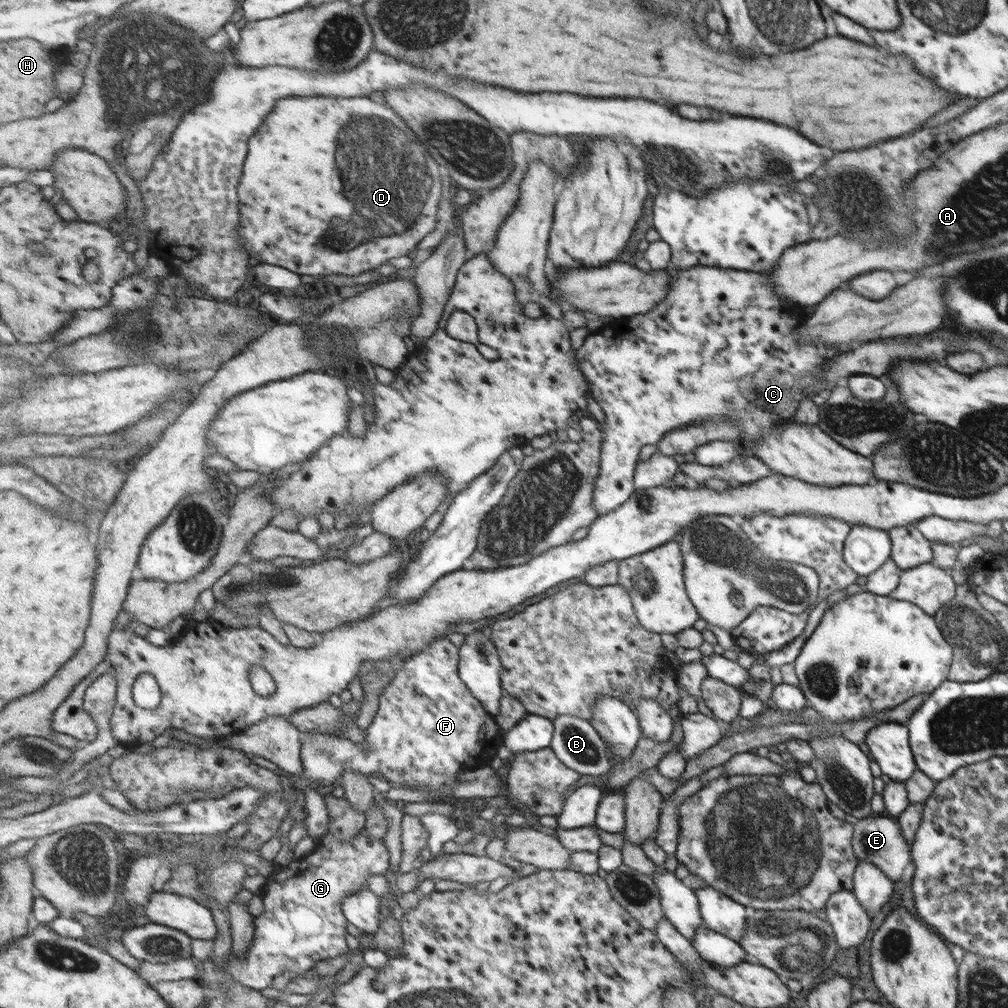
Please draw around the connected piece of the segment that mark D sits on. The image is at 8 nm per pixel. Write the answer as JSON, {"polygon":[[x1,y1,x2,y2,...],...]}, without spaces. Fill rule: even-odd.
{"polygon":[[295,96,279,100,273,112,267,116,265,124,259,132,251,138,251,148,245,164,243,174,243,188,238,188,240,200,240,213,242,214,242,228,240,228,240,241,248,250,251,257,261,263,272,264,288,268,297,274,306,274,321,278,326,274,358,275,381,264,391,258,405,256,415,250,415,246,427,238,437,226,437,212,443,200,443,169,435,167,429,149,411,130,411,125,403,120,390,105,374,97,342,97,330,96,327,98,309,98,309,96],[315,220,323,220,323,232,315,232]]}

